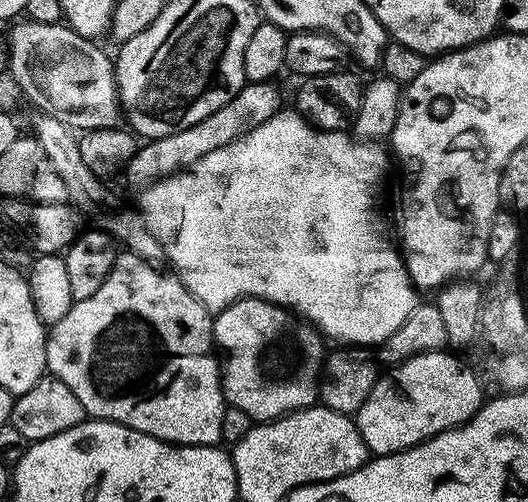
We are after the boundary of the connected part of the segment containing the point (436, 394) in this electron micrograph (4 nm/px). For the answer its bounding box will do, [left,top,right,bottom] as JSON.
[356,350,484,456]

